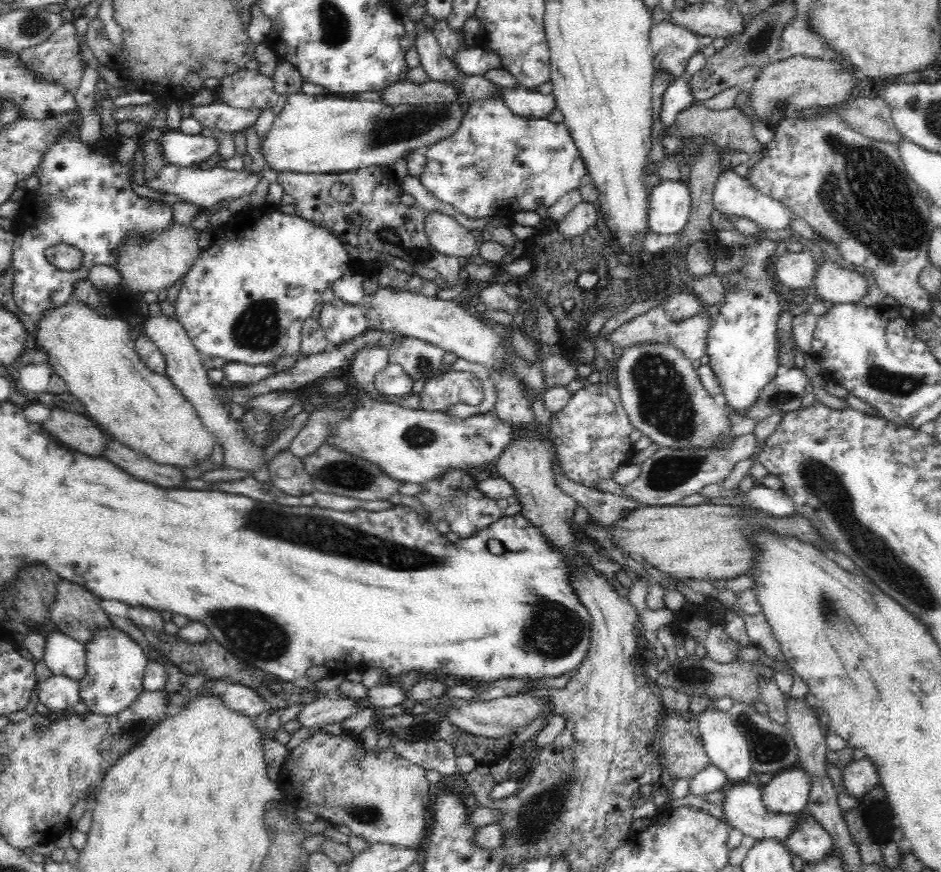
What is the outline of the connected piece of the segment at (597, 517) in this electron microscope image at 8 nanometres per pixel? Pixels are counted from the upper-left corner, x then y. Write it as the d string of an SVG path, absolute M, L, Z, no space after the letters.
M552 446L553 471L558 488L575 499L578 505L583 506L590 514L590 522L595 524L604 524L606 527L614 527L616 518L624 510L638 508L639 502L628 497L618 496L616 494L596 491L596 489L582 490L580 484L570 481L560 467L556 465L554 456L554 446Z

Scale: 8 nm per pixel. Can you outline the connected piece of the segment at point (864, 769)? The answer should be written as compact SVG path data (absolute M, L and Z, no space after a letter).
M868 757L844 766L841 769L841 779L841 792L855 798L858 802L879 785L876 767Z

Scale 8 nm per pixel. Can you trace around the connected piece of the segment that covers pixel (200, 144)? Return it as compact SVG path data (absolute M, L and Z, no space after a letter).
M178 130L164 134L159 140L165 161L181 167L213 160L218 157L220 148L220 142L213 136L186 135Z

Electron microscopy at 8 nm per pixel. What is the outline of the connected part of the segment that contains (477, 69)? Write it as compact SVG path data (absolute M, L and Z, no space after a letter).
M474 46L463 49L450 62L457 66L457 70L468 76L483 76L490 69L500 69L503 66L502 60L494 51L484 51L481 47Z

